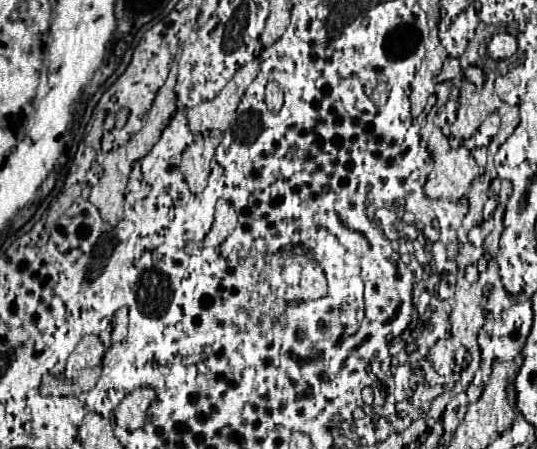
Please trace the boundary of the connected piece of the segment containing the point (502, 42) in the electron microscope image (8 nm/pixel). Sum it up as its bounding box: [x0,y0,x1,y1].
[487,32,517,60]

